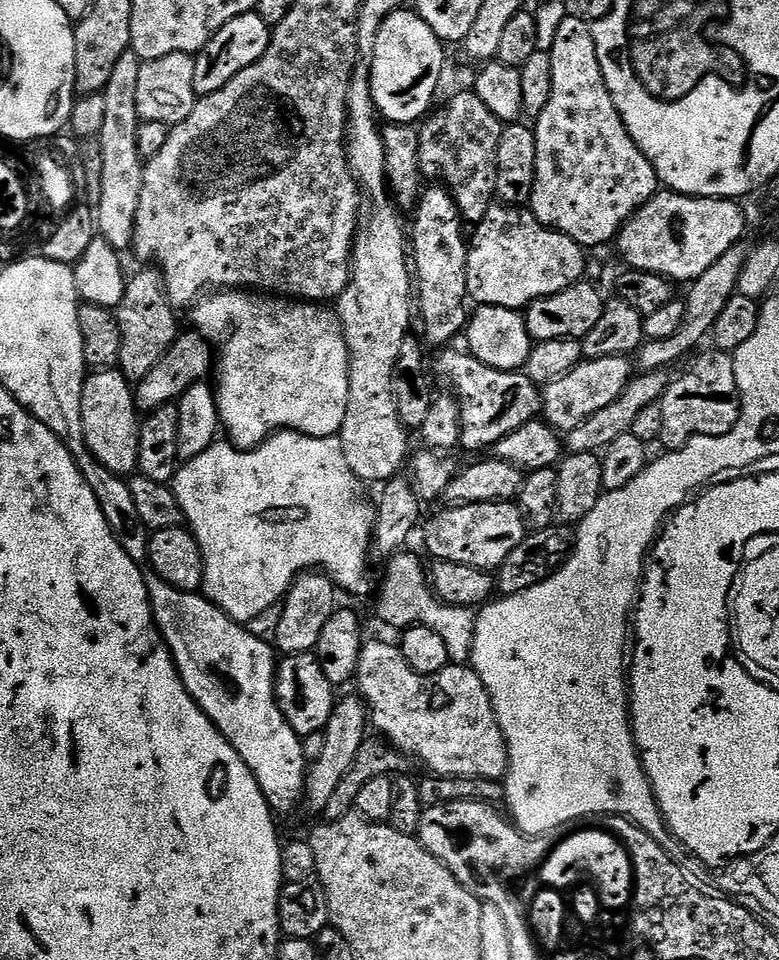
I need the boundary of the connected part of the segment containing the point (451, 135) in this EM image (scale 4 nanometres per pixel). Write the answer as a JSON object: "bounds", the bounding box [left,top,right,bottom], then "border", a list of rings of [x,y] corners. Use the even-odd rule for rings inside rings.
{"bounds":[418,91,503,226],"border":[[[475,91],[462,92],[454,98],[450,98],[450,102],[439,105],[419,125],[420,149],[418,150],[418,158],[420,159],[421,173],[425,177],[437,176],[440,179],[437,181],[447,188],[454,198],[460,211],[460,218],[465,225],[475,226],[482,223],[486,218],[486,210],[490,210],[490,206],[497,199],[498,138],[502,138],[503,129],[502,121],[494,114],[490,114],[486,102],[482,102],[482,98],[478,98]]]}

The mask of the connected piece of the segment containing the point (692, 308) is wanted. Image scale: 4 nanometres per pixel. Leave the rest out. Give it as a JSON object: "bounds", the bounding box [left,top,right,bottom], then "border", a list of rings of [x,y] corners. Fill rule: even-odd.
{"bounds":[634,242,750,372],"border":[[[741,242],[730,246],[730,250],[726,250],[726,254],[718,258],[718,262],[714,262],[714,266],[709,266],[699,278],[687,285],[688,296],[683,297],[685,318],[681,328],[670,338],[645,339],[634,353],[634,364],[640,372],[653,372],[659,368],[671,369],[671,364],[678,363],[683,356],[691,357],[701,347],[699,344],[713,335],[718,316],[726,309],[726,304],[730,302],[732,296],[737,293],[738,278],[742,275],[742,266],[746,266],[746,258],[750,251],[749,245],[746,244]]]}

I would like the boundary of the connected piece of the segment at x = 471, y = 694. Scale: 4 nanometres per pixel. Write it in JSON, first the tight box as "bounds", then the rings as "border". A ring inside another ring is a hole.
{"bounds":[354,639,508,781],"border":[[[369,639],[365,643],[364,648],[360,651],[358,658],[358,670],[354,677],[354,684],[357,684],[359,695],[363,696],[364,703],[368,706],[368,714],[370,717],[370,724],[373,729],[376,728],[381,737],[387,740],[394,748],[400,749],[406,755],[411,756],[413,761],[425,764],[429,773],[435,774],[438,777],[456,777],[458,779],[488,779],[503,781],[508,774],[508,747],[504,741],[502,730],[498,726],[498,718],[494,714],[494,706],[490,702],[490,694],[486,694],[486,686],[482,686],[482,678],[470,666],[463,664],[449,663],[447,668],[438,670],[438,674],[418,674],[406,662],[406,658],[402,658],[399,647],[395,643],[387,644],[384,640]]]}

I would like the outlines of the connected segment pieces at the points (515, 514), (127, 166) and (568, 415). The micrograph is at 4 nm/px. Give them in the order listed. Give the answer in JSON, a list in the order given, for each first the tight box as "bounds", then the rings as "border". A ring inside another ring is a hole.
[{"bounds":[423,502,526,570],"border":[[[482,502],[448,506],[423,525],[424,544],[432,560],[449,560],[462,566],[474,566],[485,570],[499,569],[514,546],[523,542],[526,521],[523,512],[512,502]]]},{"bounds":[94,50,145,250],"border":[[[130,50],[124,52],[122,58],[118,58],[118,62],[114,65],[114,70],[110,73],[110,82],[106,82],[102,93],[106,102],[106,115],[98,137],[100,143],[98,154],[102,158],[102,200],[94,207],[94,215],[99,235],[104,236],[106,242],[117,250],[131,249],[138,214],[138,198],[142,198],[145,161],[138,154],[138,130],[142,123],[138,114],[138,70],[141,63],[138,54]]]},{"bounds":[542,356,634,434],"border":[[[611,356],[610,358],[583,359],[570,374],[552,380],[542,388],[542,416],[548,425],[561,434],[574,430],[574,426],[582,426],[586,418],[590,418],[597,410],[610,406],[622,390],[632,380],[634,364],[628,356]]]}]

